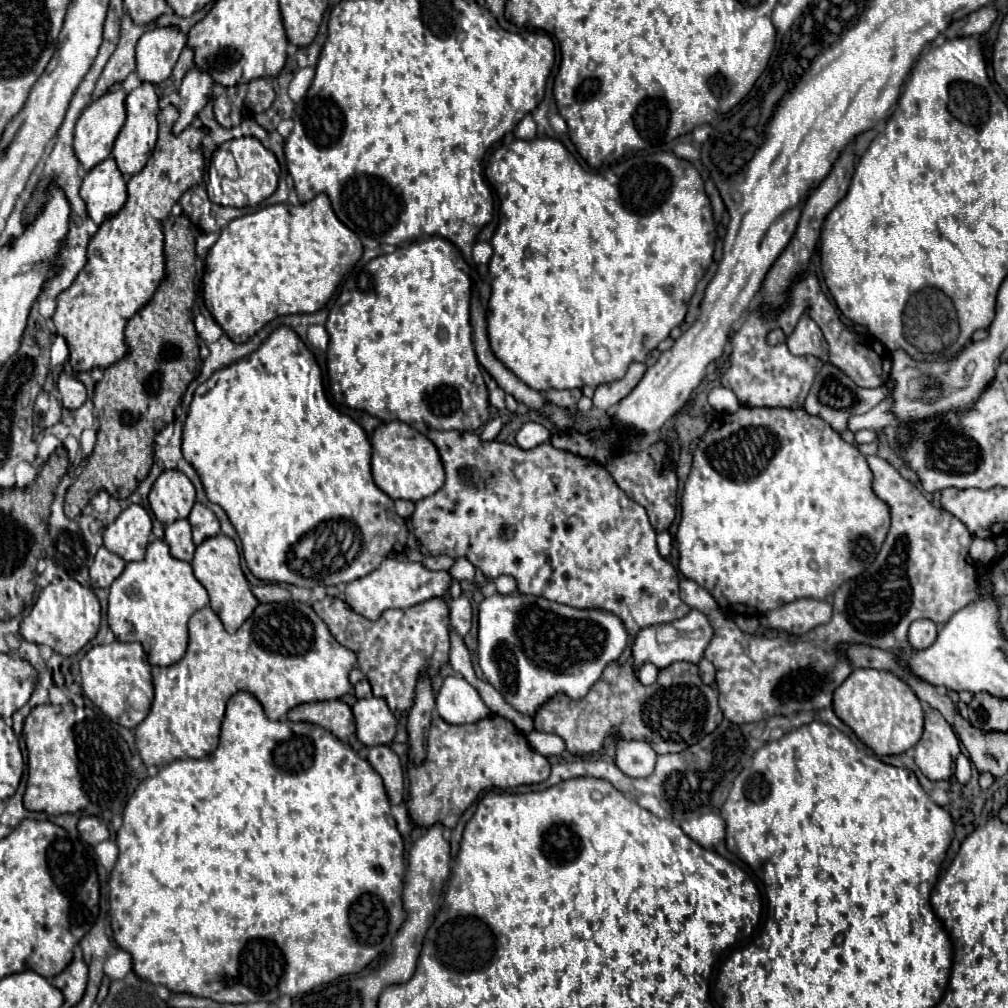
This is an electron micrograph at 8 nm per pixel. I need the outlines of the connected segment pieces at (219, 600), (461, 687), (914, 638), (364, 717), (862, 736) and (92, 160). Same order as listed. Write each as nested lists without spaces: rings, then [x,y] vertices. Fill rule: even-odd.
[[[222,533],[206,539],[204,543],[200,543],[196,547],[192,567],[194,567],[196,579],[206,587],[206,591],[210,595],[210,607],[222,619],[228,633],[236,633],[236,629],[252,615],[252,611],[258,605],[256,597],[250,591],[250,585],[240,569],[240,555],[238,555],[236,543]]]
[[[460,675],[446,677],[436,697],[438,715],[450,725],[466,725],[486,719],[490,709],[480,699],[478,691]]]
[[[918,619],[918,621],[914,621],[914,623],[910,625],[908,641],[910,641],[910,645],[912,645],[914,649],[924,649],[924,647],[928,647],[928,645],[934,643],[936,633],[938,633],[938,629],[936,629],[936,625],[934,625],[932,621],[928,621],[928,619]]]
[[[384,697],[358,699],[352,713],[356,719],[356,735],[364,745],[388,745],[396,737],[396,717]]]
[[[854,669],[834,691],[834,713],[878,757],[900,755],[922,737],[924,711],[914,691],[896,675],[878,669]]]
[[[118,81],[102,97],[98,97],[90,105],[86,105],[76,121],[74,151],[76,151],[76,157],[80,159],[84,171],[90,171],[94,165],[98,165],[100,161],[104,161],[110,155],[114,139],[116,139],[118,131],[122,129],[124,121],[126,121],[126,91],[124,91],[122,83]]]

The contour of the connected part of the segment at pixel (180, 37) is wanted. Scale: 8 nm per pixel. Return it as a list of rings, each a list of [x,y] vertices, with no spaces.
[[[176,27],[146,31],[136,45],[136,73],[140,81],[148,81],[152,85],[166,81],[184,45],[186,35]]]

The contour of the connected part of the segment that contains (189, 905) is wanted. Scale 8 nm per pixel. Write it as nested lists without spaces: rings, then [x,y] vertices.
[[[236,693],[230,697],[228,705],[226,705],[226,717],[222,721],[222,735],[219,738],[218,749],[204,757],[204,759],[184,759],[184,761],[174,761],[166,767],[162,767],[158,771],[158,775],[154,777],[146,777],[138,789],[134,791],[134,795],[130,797],[130,801],[126,803],[124,809],[124,823],[118,831],[116,837],[120,855],[118,861],[110,873],[110,911],[112,911],[112,931],[114,931],[114,939],[118,943],[118,947],[122,947],[124,951],[128,951],[132,955],[134,961],[134,973],[142,979],[148,979],[152,983],[160,983],[164,987],[168,987],[174,993],[190,993],[190,995],[198,995],[198,997],[208,997],[212,1001],[218,1003],[252,1003],[252,1001],[276,1001],[282,995],[300,995],[300,993],[308,993],[310,989],[314,989],[316,985],[328,983],[340,975],[348,975],[348,973],[358,973],[362,971],[374,957],[378,957],[382,951],[386,951],[392,945],[392,939],[396,937],[398,929],[402,927],[404,919],[406,919],[406,911],[402,905],[402,889],[404,889],[404,839],[396,827],[396,821],[390,813],[390,801],[384,789],[384,781],[380,781],[380,775],[372,769],[372,765],[368,765],[366,759],[360,759],[356,755],[356,751],[342,743],[340,739],[336,739],[328,729],[320,727],[320,725],[312,725],[312,723],[294,723],[294,721],[270,721],[260,705],[260,701],[250,695],[250,693]]]

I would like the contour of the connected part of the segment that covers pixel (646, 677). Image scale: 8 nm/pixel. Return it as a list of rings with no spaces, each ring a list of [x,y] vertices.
[[[644,665],[638,671],[638,679],[640,679],[642,685],[652,685],[656,681],[656,675],[658,675],[658,669],[654,665]]]

